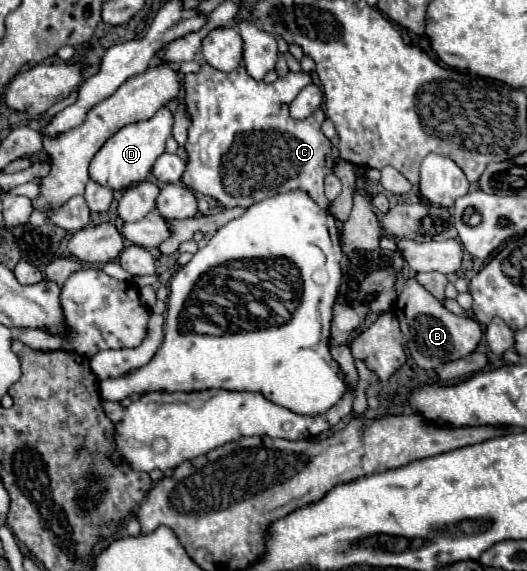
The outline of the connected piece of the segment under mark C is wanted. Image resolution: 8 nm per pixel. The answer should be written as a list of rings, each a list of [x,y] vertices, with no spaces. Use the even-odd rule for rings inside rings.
[[[204,64],[198,74],[186,74],[184,104],[190,116],[186,152],[190,156],[190,162],[186,166],[182,182],[204,196],[216,198],[226,208],[248,208],[274,194],[284,194],[292,190],[302,190],[320,208],[328,208],[330,202],[324,196],[324,178],[332,172],[334,158],[330,150],[330,140],[320,130],[324,118],[294,120],[288,114],[290,102],[308,84],[312,84],[312,78],[306,72],[288,72],[286,78],[278,78],[272,84],[258,82],[246,72],[244,66],[238,66],[236,70],[226,74],[212,68],[210,64]]]

